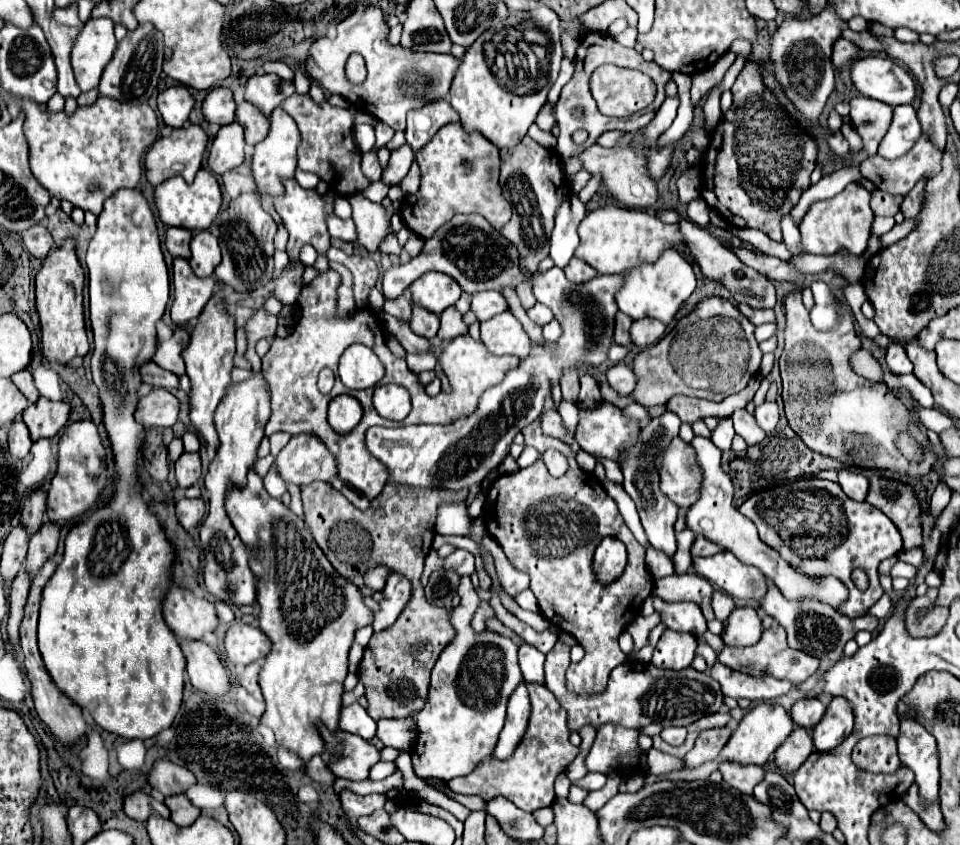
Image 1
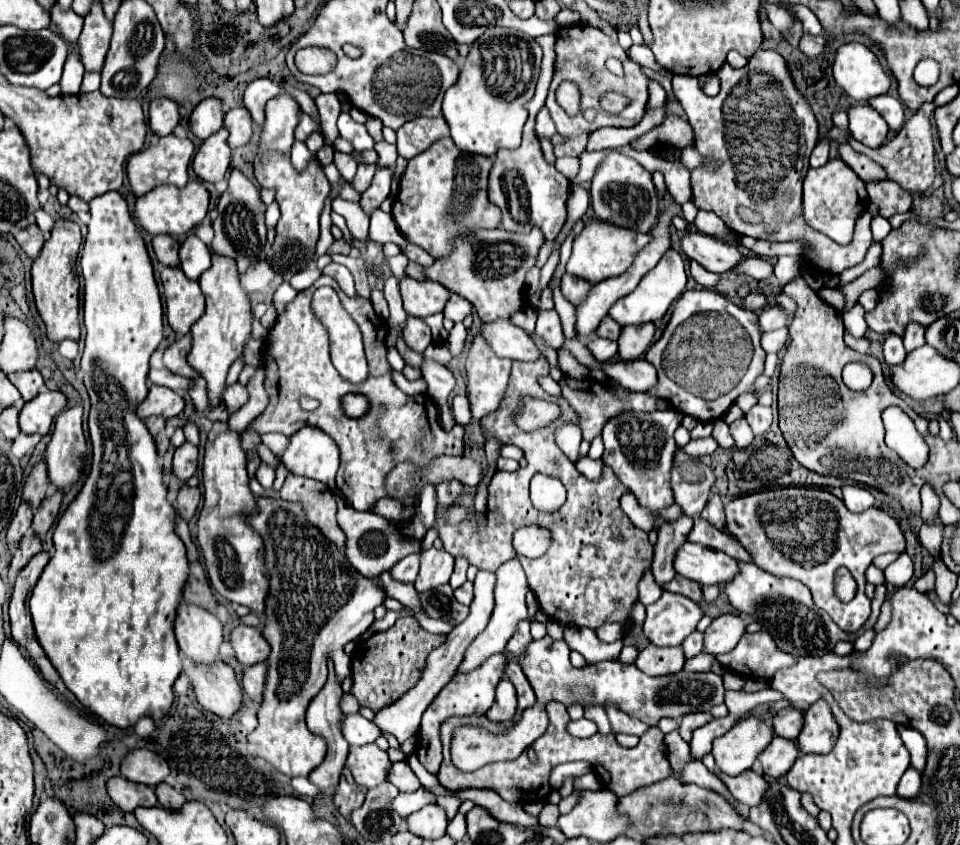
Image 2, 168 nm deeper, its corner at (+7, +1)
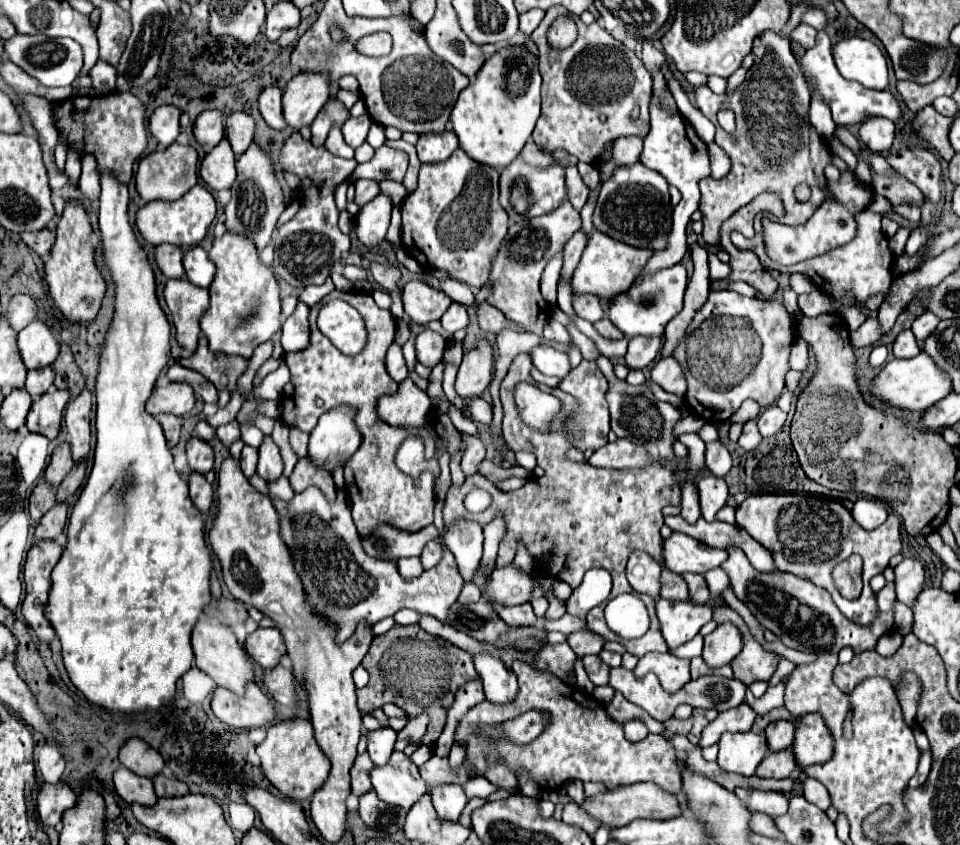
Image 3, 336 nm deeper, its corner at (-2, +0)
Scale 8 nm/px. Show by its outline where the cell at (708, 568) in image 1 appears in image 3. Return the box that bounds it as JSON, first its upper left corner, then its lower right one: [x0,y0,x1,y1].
[663,533,727,575]

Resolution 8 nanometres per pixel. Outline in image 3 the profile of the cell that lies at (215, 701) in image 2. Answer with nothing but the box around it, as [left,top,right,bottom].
[211,683,275,729]

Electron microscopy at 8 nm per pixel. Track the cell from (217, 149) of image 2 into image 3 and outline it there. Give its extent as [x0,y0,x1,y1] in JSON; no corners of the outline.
[199,139,237,191]

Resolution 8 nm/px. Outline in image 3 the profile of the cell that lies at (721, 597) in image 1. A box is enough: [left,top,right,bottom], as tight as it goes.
[705,567,729,595]

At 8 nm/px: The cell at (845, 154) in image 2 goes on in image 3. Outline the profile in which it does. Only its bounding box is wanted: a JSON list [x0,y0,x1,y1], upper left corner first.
[871,173,925,205]

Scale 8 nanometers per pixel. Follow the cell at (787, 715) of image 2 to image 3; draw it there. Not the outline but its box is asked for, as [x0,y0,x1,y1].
[767,721,795,751]

